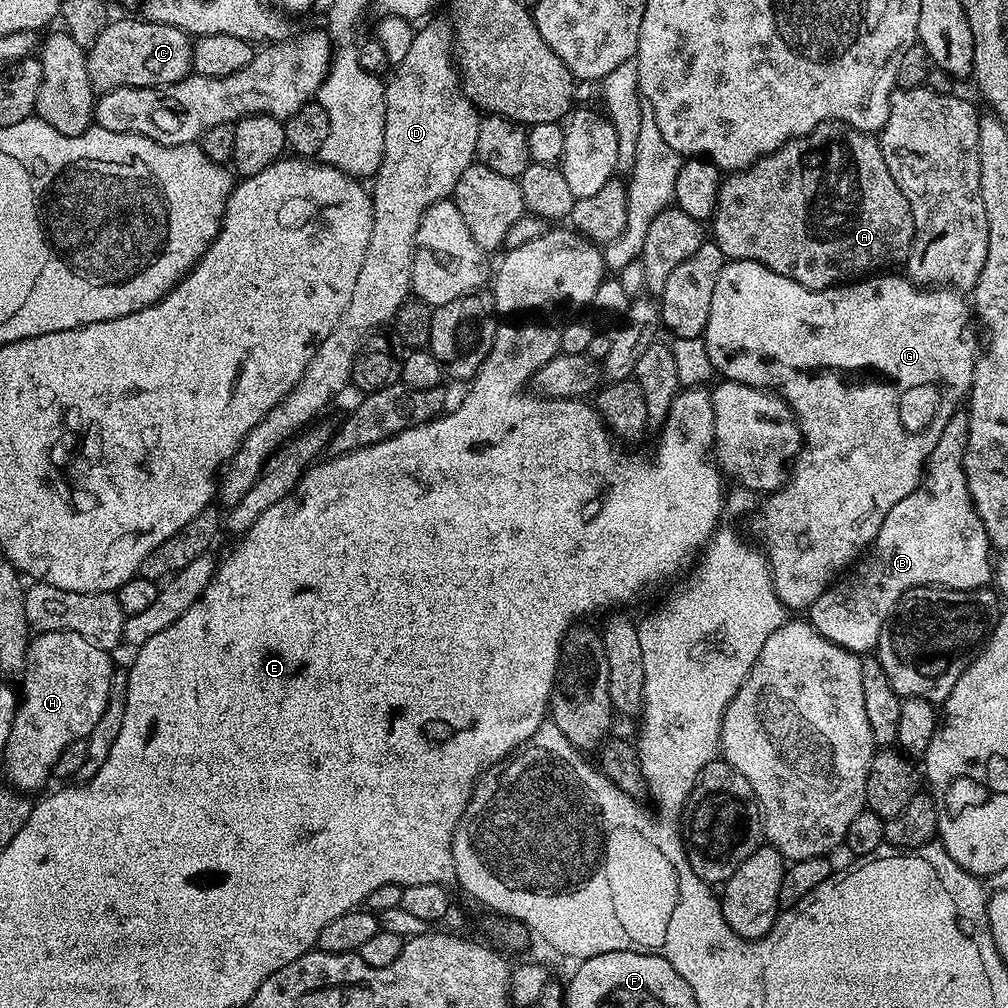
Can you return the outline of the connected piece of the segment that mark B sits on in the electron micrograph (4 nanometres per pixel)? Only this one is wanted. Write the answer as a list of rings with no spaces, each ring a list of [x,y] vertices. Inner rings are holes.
[[[957,410],[946,422],[946,430],[942,430],[934,450],[929,454],[926,471],[916,489],[906,494],[906,498],[902,498],[902,502],[898,502],[892,507],[890,514],[886,514],[875,540],[870,545],[870,551],[859,561],[860,568],[853,567],[845,571],[839,579],[829,584],[828,589],[807,609],[807,619],[814,626],[814,630],[822,634],[822,638],[857,654],[871,653],[902,594],[906,594],[911,588],[937,584],[940,588],[957,588],[963,592],[971,592],[983,589],[987,585],[984,583],[993,579],[994,556],[992,560],[993,553],[990,551],[988,535],[972,505],[964,473],[964,450],[967,447],[968,417],[963,411]]]

